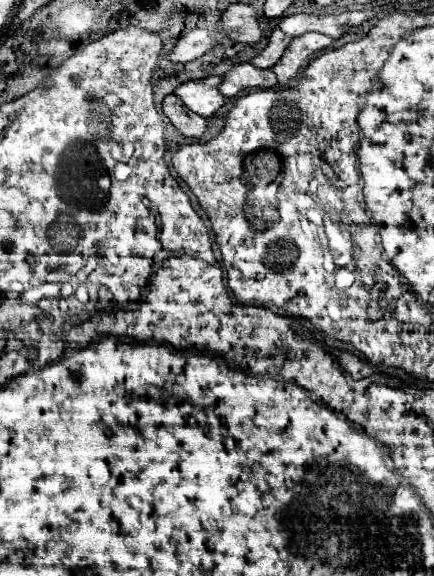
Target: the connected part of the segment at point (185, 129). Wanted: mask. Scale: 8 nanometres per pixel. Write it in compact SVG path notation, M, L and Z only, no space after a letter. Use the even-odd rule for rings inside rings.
M174 93L164 99L162 109L168 115L168 119L172 121L172 125L184 137L200 139L206 133L206 119L196 115L196 113L192 113L190 109L186 109L186 105L182 105L182 101L178 97L174 97Z

